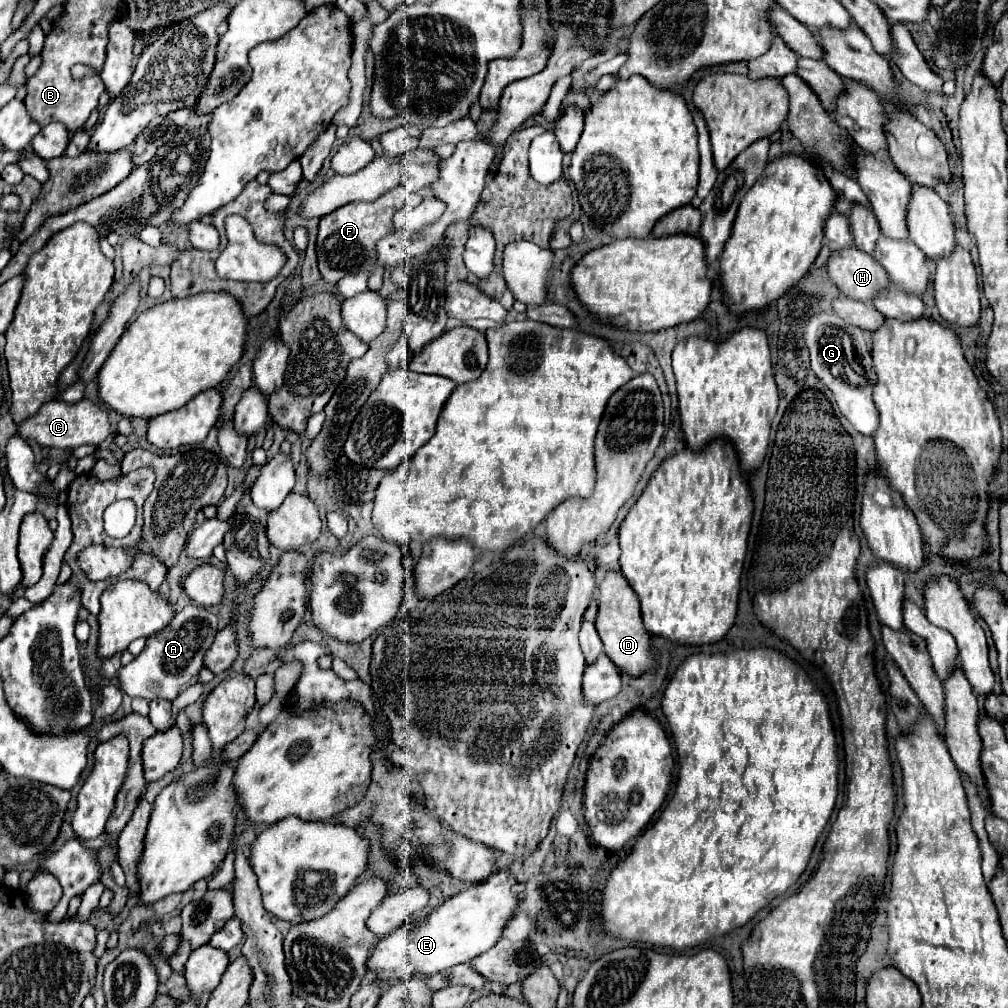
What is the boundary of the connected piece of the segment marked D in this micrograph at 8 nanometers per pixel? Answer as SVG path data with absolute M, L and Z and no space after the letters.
M605 572L603 580L597 586L597 618L595 628L603 642L603 652L611 658L611 662L629 676L641 676L655 664L655 656L651 652L651 636L643 628L639 598L633 588L619 572Z

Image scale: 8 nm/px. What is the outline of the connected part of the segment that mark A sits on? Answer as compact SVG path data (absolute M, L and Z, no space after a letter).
M193 604L185 606L173 620L157 634L147 638L147 644L139 656L133 658L127 666L119 668L119 686L131 698L139 696L145 700L167 698L175 700L179 688L193 682L203 668L203 656L209 650L213 638L217 634L217 616L207 608L197 608Z

